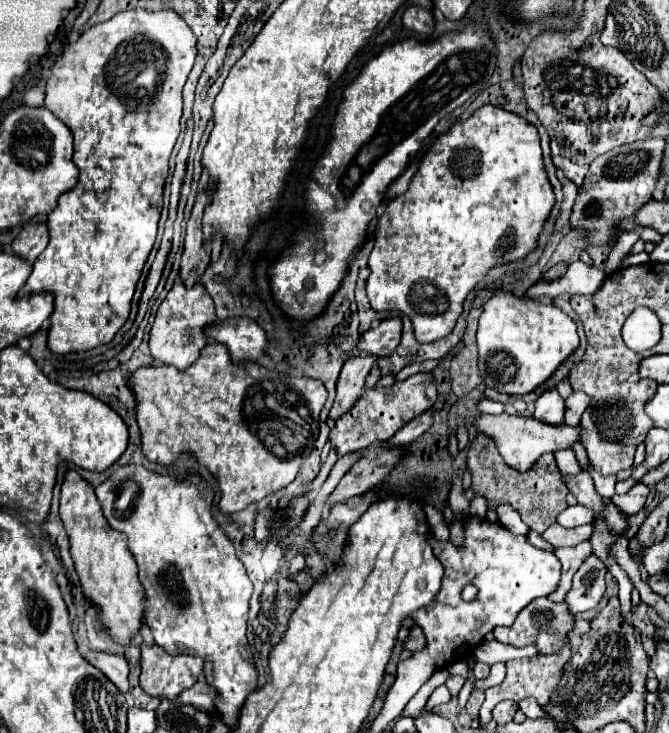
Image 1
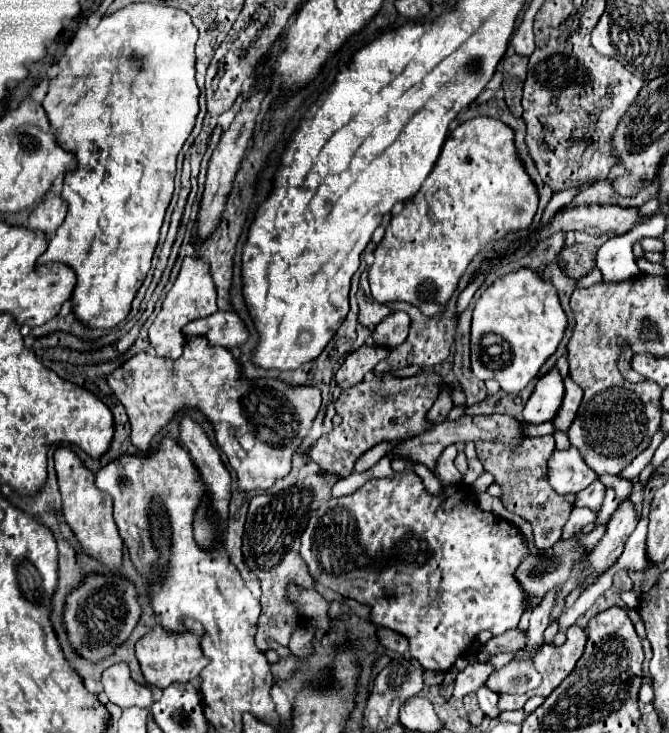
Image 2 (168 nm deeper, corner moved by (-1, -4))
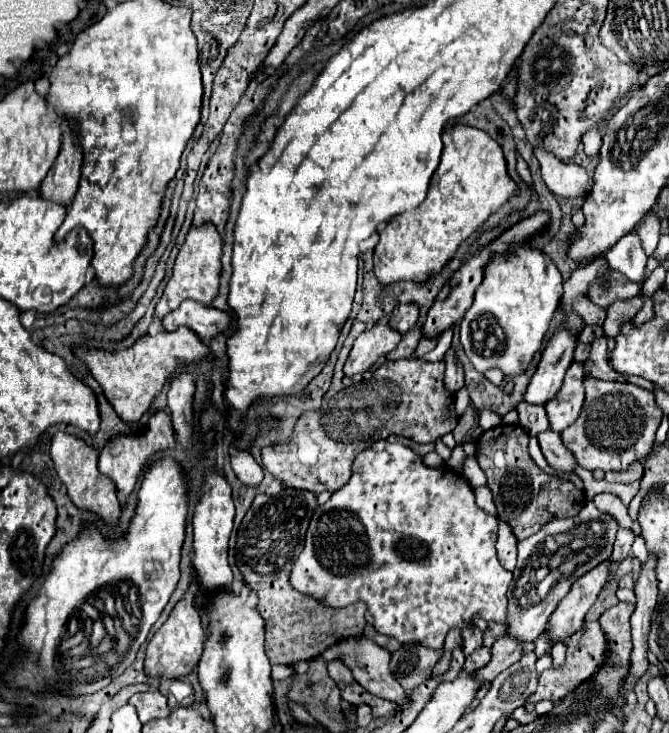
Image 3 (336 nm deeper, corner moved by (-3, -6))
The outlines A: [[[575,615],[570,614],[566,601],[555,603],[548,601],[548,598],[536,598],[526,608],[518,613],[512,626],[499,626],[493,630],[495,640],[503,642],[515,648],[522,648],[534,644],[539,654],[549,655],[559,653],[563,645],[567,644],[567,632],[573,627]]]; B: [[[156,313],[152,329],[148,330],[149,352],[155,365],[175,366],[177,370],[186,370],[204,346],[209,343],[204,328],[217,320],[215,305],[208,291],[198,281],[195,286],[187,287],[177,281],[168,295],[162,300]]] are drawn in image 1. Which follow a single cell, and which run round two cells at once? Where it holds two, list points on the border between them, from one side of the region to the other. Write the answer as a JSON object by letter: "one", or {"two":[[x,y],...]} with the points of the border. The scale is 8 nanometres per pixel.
{"A":"one","B":"one"}

